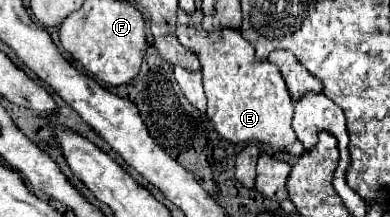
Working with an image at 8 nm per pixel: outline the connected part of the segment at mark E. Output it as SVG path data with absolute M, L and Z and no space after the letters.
M180 26L176 36L182 46L200 58L204 90L208 98L206 116L220 138L232 144L262 142L268 144L274 152L286 150L292 142L298 140L290 126L294 104L280 72L268 60L256 60L254 46L248 44L238 30L196 30L192 26Z

